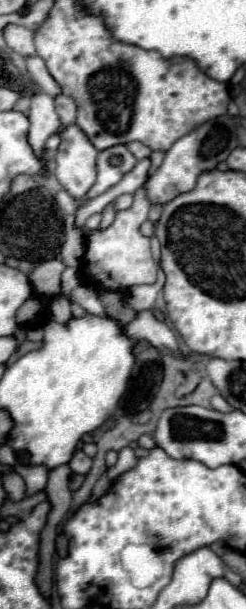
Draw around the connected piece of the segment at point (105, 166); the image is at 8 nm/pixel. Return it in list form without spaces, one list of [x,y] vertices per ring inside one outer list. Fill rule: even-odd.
[[[111,146],[103,152],[99,152],[97,158],[97,182],[93,184],[93,190],[89,190],[89,198],[95,198],[115,186],[133,166],[137,164],[135,156],[127,150],[127,146]]]

